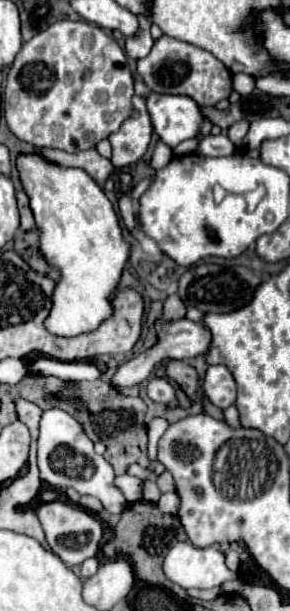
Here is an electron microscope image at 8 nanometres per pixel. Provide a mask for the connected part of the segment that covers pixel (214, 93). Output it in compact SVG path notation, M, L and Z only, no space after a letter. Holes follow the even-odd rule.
M161 35L151 53L143 59L137 61L137 71L143 77L145 85L155 91L155 93L173 93L173 95L189 95L193 97L201 107L211 107L217 101L229 97L231 89L231 73L227 71L227 67L215 59L209 51L203 51L201 47L195 47L191 43L173 39L169 35ZM173 67L179 67L183 73L179 75L179 79L169 81L169 75L173 73ZM163 69L163 77L159 75Z

